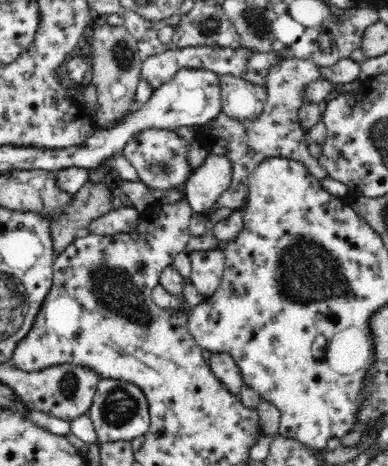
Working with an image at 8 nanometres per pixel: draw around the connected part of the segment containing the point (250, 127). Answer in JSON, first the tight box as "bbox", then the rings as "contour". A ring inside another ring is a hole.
{"bbox":[197,58,325,218],"contour":[[[288,58],[270,68],[265,87],[267,95],[262,113],[253,120],[236,120],[220,112],[216,119],[203,126],[197,126],[198,137],[204,137],[210,142],[210,152],[230,159],[233,168],[233,179],[226,193],[222,193],[216,204],[202,214],[205,218],[212,217],[215,211],[230,208],[234,211],[244,207],[248,196],[247,178],[264,159],[280,157],[297,160],[306,165],[308,172],[320,180],[325,177],[325,170],[317,159],[308,152],[309,137],[304,134],[302,126],[298,124],[298,111],[302,103],[302,93],[307,85],[321,82],[320,70],[312,60]]]}

